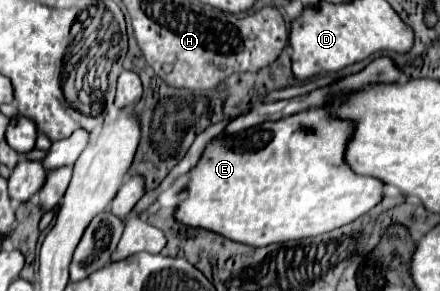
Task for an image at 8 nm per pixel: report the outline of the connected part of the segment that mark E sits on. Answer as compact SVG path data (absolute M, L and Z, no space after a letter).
M326 108L304 110L304 112L298 112L294 116L288 116L288 118L276 120L276 122L264 122L260 126L254 126L254 128L248 128L248 130L242 130L242 132L236 132L236 134L222 132L222 134L218 134L216 138L212 138L208 142L208 146L204 148L198 164L190 170L188 182L184 186L184 190L188 192L188 198L178 202L178 206L174 210L174 220L180 222L180 224L186 224L186 226L192 226L192 228L204 228L204 230L216 232L216 234L220 234L220 236L224 236L228 240L242 242L242 244L248 244L248 246L268 246L268 244L274 244L274 242L288 242L288 240L318 236L318 234L324 234L324 232L332 232L332 230L336 230L340 226L346 226L346 224L354 222L356 218L360 218L362 214L366 214L370 208L374 208L382 200L382 188L384 188L384 184L378 182L376 178L358 176L346 166L344 148L346 148L346 140L350 136L352 136L352 124L344 122L344 120L330 118Z

